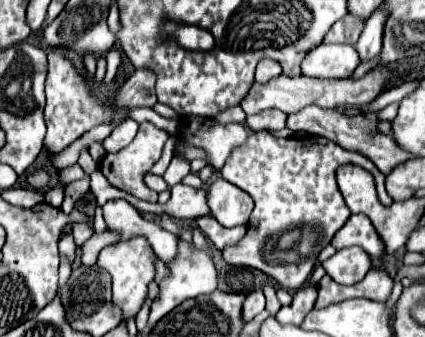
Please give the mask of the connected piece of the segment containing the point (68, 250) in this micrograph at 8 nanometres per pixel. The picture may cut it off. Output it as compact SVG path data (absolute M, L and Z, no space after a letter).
M64 235L60 239L60 255L64 255L70 263L76 259L76 245L72 241L72 235Z

